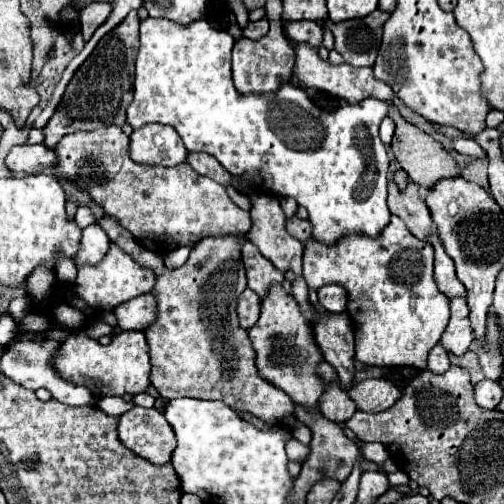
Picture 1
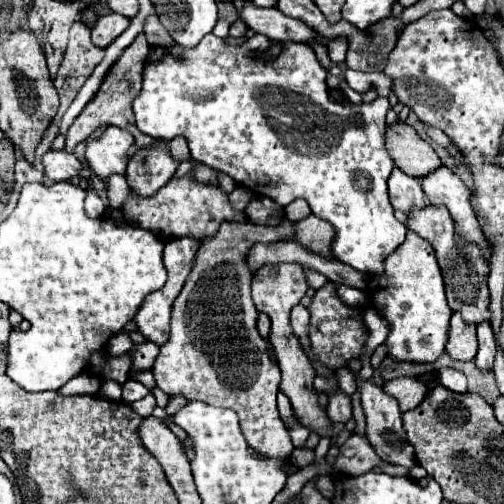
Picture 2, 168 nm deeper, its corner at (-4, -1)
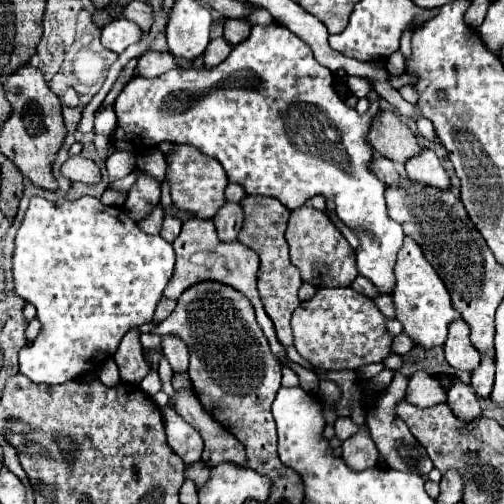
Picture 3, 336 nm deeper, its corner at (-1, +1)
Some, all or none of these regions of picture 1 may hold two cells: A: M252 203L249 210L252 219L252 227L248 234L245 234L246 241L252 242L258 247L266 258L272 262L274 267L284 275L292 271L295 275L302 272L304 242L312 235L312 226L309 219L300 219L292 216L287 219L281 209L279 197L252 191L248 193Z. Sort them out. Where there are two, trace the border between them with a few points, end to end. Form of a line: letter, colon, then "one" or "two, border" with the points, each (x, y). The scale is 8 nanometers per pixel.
A: two, border (287, 219), (285, 221), (285, 229), (303, 243)

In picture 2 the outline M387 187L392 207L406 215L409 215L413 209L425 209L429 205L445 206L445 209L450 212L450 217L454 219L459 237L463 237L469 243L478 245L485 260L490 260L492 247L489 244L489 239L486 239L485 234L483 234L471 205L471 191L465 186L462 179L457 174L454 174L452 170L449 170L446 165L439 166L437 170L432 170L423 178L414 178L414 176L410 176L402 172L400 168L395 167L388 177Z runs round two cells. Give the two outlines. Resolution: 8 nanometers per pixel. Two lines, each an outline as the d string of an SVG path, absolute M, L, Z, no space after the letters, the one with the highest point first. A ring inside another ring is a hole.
M446 165L419 178L420 185L426 194L429 205L445 206L454 219L459 237L469 243L475 243L481 249L486 261L490 260L492 247L486 239L476 218L470 202L471 191L457 174L449 170Z
M400 168L392 169L392 173L388 177L387 187L392 207L406 215L409 215L413 209L425 209L426 206L429 206L419 178L402 172Z

